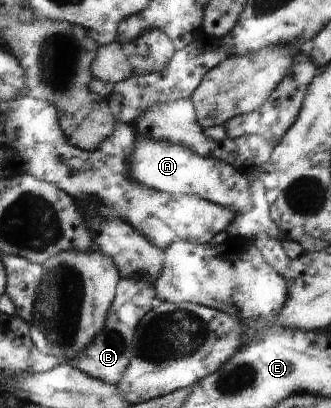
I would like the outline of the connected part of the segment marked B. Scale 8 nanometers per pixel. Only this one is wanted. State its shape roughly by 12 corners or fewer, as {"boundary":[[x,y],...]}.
{"boundary":[[121,278],[109,318],[70,364],[118,385],[154,282]]}

